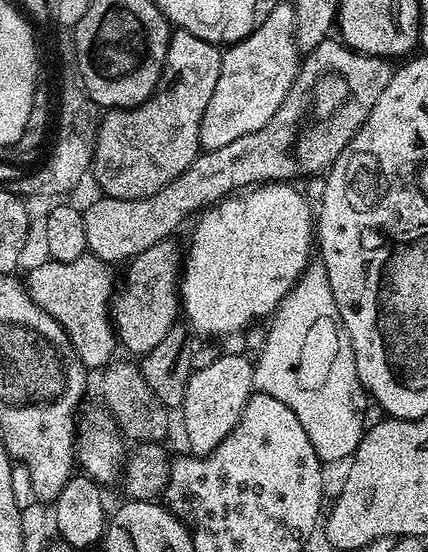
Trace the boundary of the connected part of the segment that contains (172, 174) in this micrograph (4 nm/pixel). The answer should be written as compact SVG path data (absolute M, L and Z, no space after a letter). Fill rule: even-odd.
M174 31L169 38L169 49L156 90L142 104L136 104L133 108L114 108L100 117L91 176L97 179L104 195L120 200L138 200L144 196L153 196L160 188L179 178L179 174L183 174L183 170L187 170L191 162L195 162L195 158L202 151L203 110L207 110L207 102L211 102L211 94L215 94L215 82L219 82L221 54L222 49L216 44L203 38L195 38L195 34L190 32Z

